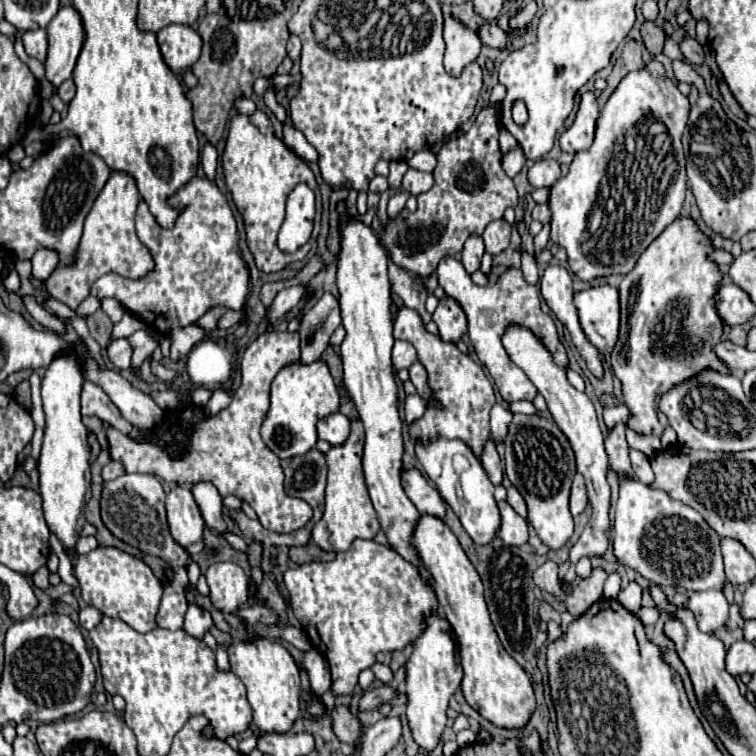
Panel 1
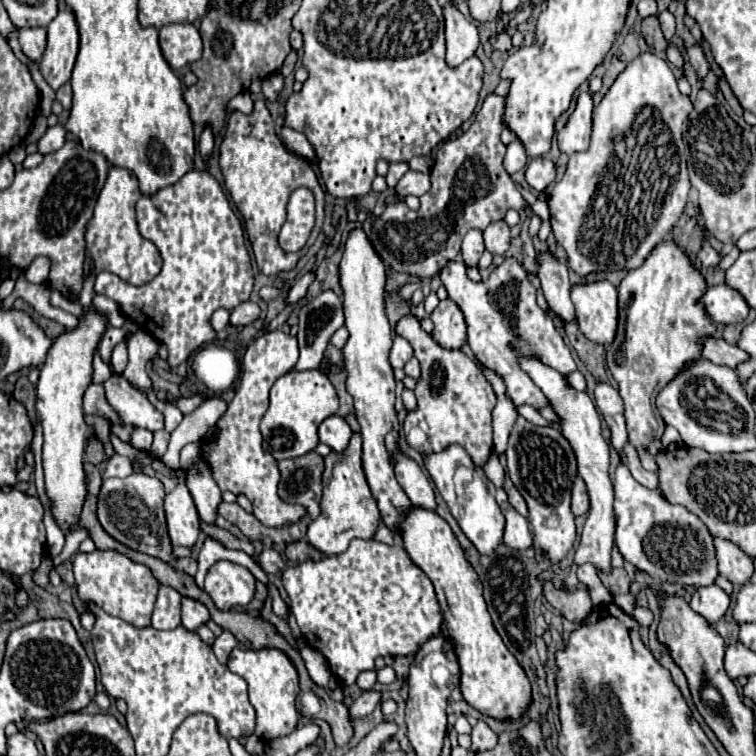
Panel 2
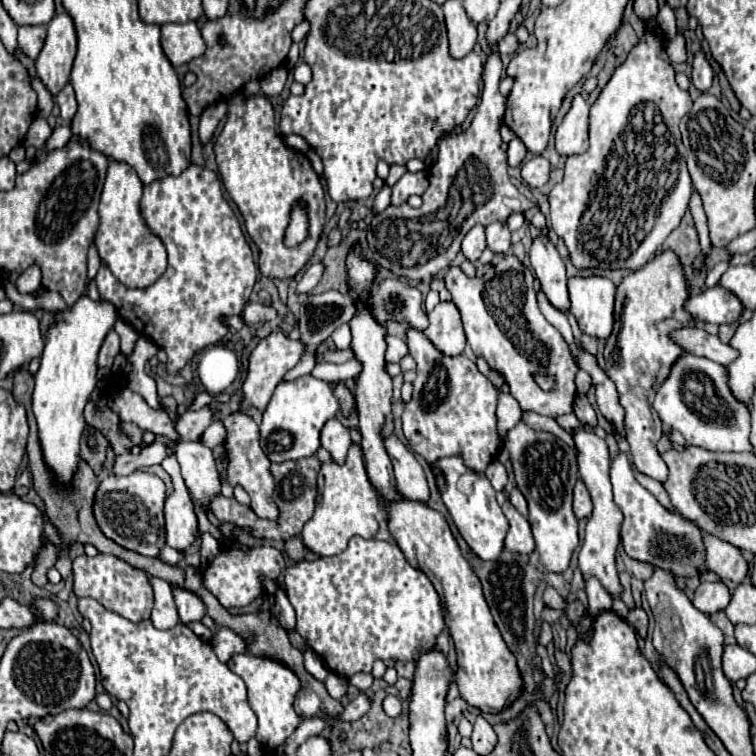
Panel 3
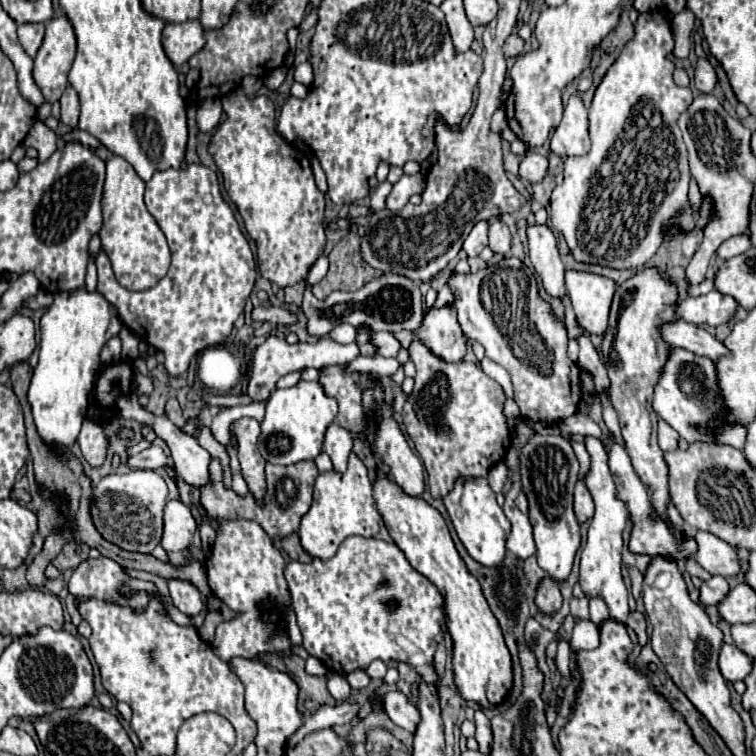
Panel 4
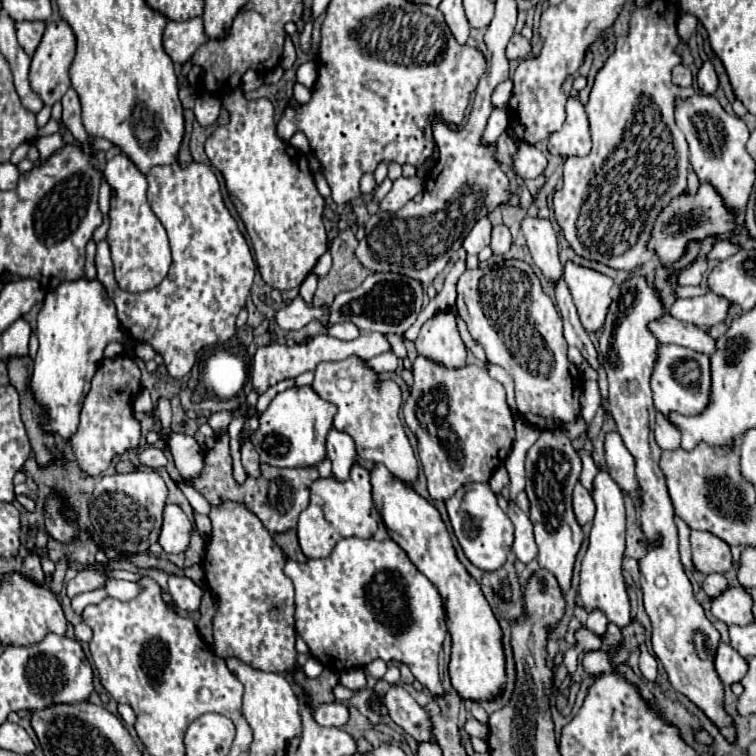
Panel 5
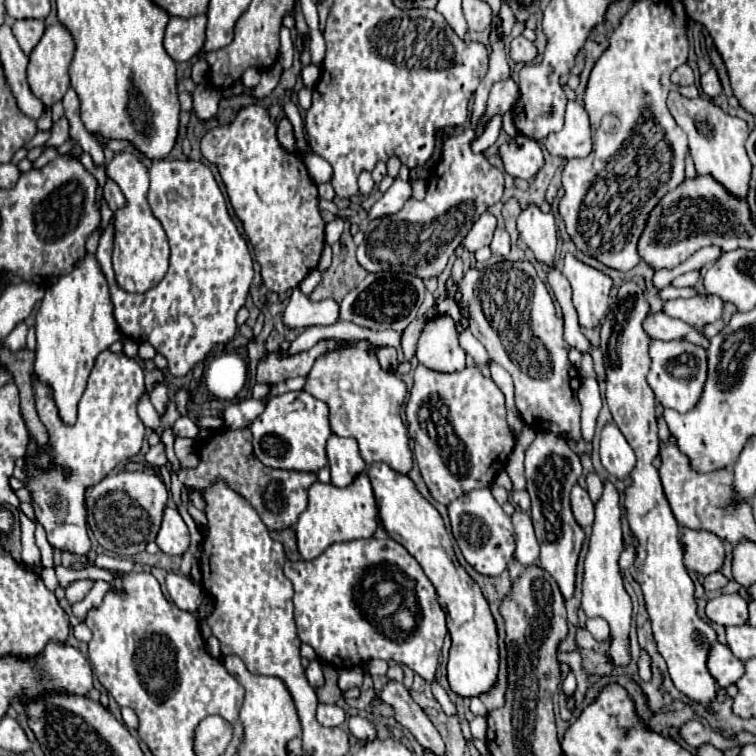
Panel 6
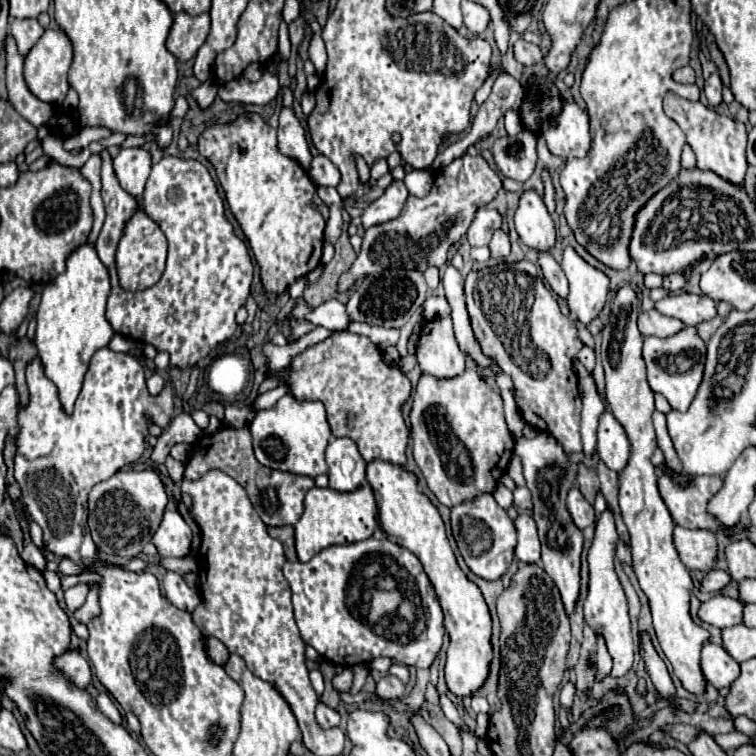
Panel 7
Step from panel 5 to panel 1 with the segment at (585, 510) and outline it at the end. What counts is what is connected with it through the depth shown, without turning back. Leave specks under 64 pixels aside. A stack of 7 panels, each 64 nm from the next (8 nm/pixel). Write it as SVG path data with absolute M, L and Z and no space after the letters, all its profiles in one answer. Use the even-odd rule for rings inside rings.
M576 474L574 482L572 482L572 494L570 494L570 512L572 512L572 516L578 516L580 512L584 512L586 504L588 504L586 486L582 482L582 474Z

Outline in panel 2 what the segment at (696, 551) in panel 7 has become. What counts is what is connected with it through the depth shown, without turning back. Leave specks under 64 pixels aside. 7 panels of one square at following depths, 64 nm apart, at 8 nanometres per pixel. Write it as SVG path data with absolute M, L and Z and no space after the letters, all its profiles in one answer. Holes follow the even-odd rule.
M714 538L714 548L716 548L718 574L726 576L736 586L746 584L748 578L754 574L752 560L734 542L728 542L724 538Z

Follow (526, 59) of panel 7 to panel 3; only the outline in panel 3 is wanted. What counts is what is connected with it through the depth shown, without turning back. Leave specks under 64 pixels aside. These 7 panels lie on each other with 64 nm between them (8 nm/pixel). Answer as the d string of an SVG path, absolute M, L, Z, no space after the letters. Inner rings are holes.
M510 32L510 34L506 34L506 38L500 42L500 52L502 54L516 54L516 50L518 50L518 46L520 46L520 42L518 42L518 38Z

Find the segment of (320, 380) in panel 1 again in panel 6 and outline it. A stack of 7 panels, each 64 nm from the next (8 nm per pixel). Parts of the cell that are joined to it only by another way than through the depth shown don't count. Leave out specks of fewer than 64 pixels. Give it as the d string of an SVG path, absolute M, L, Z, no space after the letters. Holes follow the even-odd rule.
M286 392L268 402L266 410L250 424L254 434L254 456L270 468L298 470L298 472L318 472L326 460L326 440L330 438L328 410L324 402L318 402L306 392Z

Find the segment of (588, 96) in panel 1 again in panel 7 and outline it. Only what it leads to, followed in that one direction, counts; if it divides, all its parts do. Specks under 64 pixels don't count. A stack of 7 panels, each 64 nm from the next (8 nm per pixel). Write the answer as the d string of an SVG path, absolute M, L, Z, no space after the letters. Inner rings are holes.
M568 102L554 120L556 124L542 132L550 152L564 160L586 156L590 150L588 114L576 102Z

